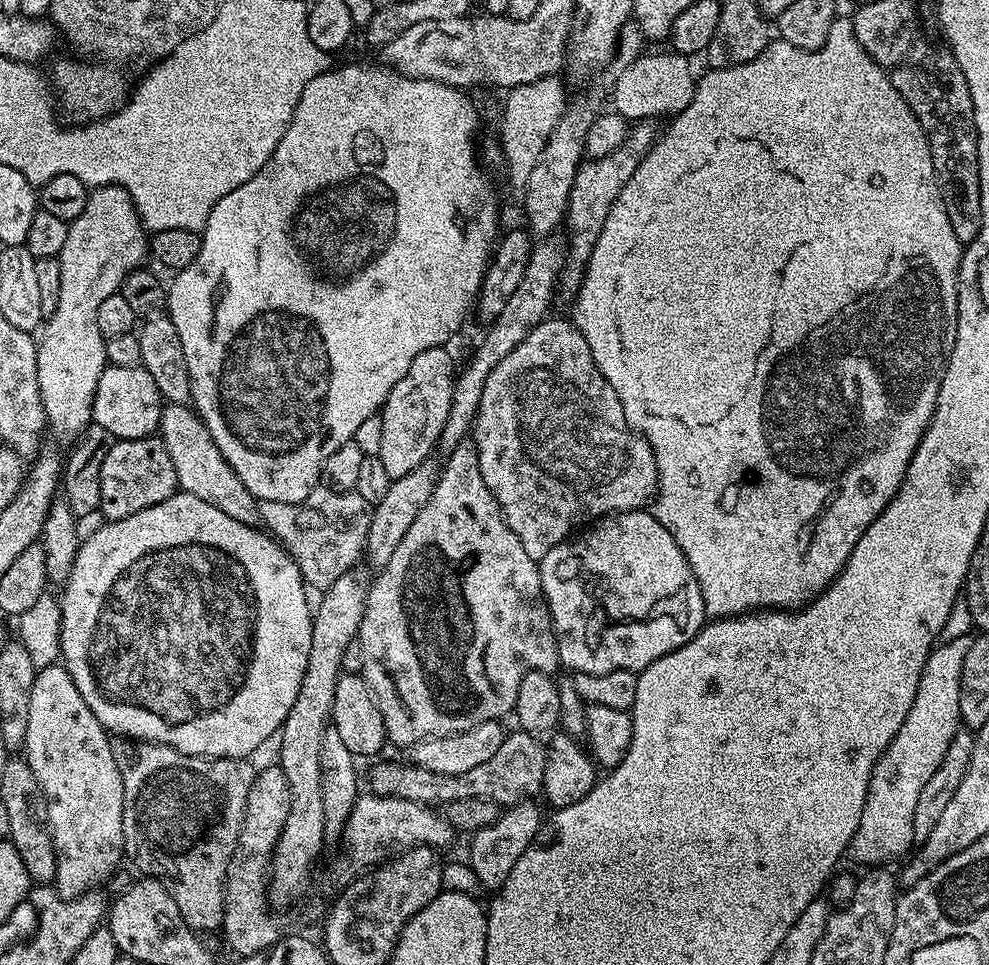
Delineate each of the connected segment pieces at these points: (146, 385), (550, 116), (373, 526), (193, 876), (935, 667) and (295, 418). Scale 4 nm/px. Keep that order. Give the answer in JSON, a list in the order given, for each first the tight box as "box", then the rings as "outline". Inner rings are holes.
[{"box":[92,364,162,440],"outline":[[[108,364],[98,378],[92,403],[92,423],[102,426],[116,440],[129,440],[153,435],[160,427],[162,397],[154,378],[144,367],[114,366]]]},{"box":[500,75,568,200],"outline":[[[559,75],[547,76],[536,82],[523,83],[522,86],[507,91],[504,116],[500,126],[501,153],[505,163],[508,162],[508,178],[512,194],[516,200],[523,199],[527,179],[534,170],[534,165],[541,157],[558,118],[562,116],[568,105],[568,97]]]},{"box":[364,458,441,570],"outline":[[[436,458],[424,460],[410,474],[402,474],[402,478],[391,481],[389,489],[382,500],[374,505],[372,517],[370,518],[370,530],[364,543],[364,556],[369,569],[379,570],[390,562],[394,550],[398,550],[398,542],[406,538],[406,530],[410,530],[410,525],[418,514],[422,514],[422,506],[430,502],[430,494],[434,494],[434,486],[440,477],[441,461]]]},{"box":[122,742,258,934],"outline":[[[140,742],[135,745],[136,749],[129,754],[128,757],[123,757],[122,760],[122,790],[124,791],[124,814],[122,816],[122,832],[124,834],[124,855],[126,857],[127,863],[132,863],[134,867],[140,871],[145,877],[158,880],[165,888],[168,889],[169,894],[174,898],[174,902],[178,906],[178,910],[182,914],[182,918],[186,922],[186,926],[193,928],[197,934],[205,934],[204,932],[212,932],[215,930],[223,929],[224,927],[224,879],[228,873],[228,863],[230,858],[234,854],[234,850],[238,846],[238,838],[240,837],[240,831],[244,825],[244,811],[246,810],[246,802],[248,801],[248,795],[250,794],[250,786],[254,786],[258,775],[257,765],[252,765],[253,762],[248,758],[241,758],[238,756],[184,756],[178,750],[174,750],[170,746],[165,744],[153,744],[151,742]]]},{"box":[846,635,972,866],"outline":[[[971,635],[956,636],[945,644],[937,643],[929,651],[918,690],[912,699],[910,714],[906,714],[898,734],[894,734],[890,746],[886,746],[872,771],[866,806],[862,810],[858,830],[854,830],[854,838],[850,838],[846,849],[847,859],[852,859],[854,863],[876,866],[888,862],[884,860],[902,855],[908,847],[913,847],[912,831],[918,794],[922,794],[922,786],[930,782],[930,774],[934,774],[938,762],[942,762],[946,746],[950,746],[954,734],[961,727],[958,698],[962,662],[966,662],[972,641]]]},{"box":[166,62,501,502],"outline":[[[380,62],[377,64],[344,64],[341,68],[329,67],[327,72],[318,74],[310,82],[306,82],[306,90],[302,90],[302,98],[298,98],[294,118],[290,122],[286,134],[282,134],[282,142],[278,142],[278,150],[274,150],[270,162],[266,162],[266,166],[262,166],[262,170],[258,170],[258,174],[254,174],[254,178],[250,178],[250,182],[242,182],[242,186],[238,186],[238,190],[230,190],[230,194],[226,194],[226,198],[222,198],[216,203],[214,210],[210,210],[210,218],[201,235],[201,250],[198,252],[198,256],[194,262],[172,276],[174,277],[172,285],[170,283],[167,285],[166,315],[174,322],[174,330],[178,330],[178,338],[182,338],[182,352],[186,354],[186,370],[192,391],[191,407],[206,426],[206,430],[210,432],[210,438],[214,440],[214,446],[218,446],[222,458],[226,458],[226,462],[230,462],[230,466],[238,474],[238,478],[242,478],[242,486],[246,486],[246,490],[250,490],[257,501],[269,499],[275,502],[302,502],[321,483],[326,458],[330,458],[330,454],[334,454],[334,450],[338,450],[338,446],[352,443],[358,426],[362,426],[362,422],[366,422],[366,418],[377,415],[383,409],[390,390],[394,390],[394,386],[398,386],[398,382],[402,382],[406,370],[410,370],[410,362],[414,362],[414,358],[418,358],[418,354],[422,354],[422,350],[447,345],[449,343],[447,340],[463,326],[468,312],[470,316],[473,311],[476,297],[480,294],[480,283],[484,281],[484,272],[488,268],[488,262],[501,228],[500,208],[496,205],[496,192],[488,185],[488,180],[484,177],[479,162],[476,161],[476,152],[478,156],[476,127],[480,124],[480,116],[476,113],[476,108],[468,96],[471,95],[467,91],[451,88],[437,80],[411,79],[397,69],[385,66]],[[256,224],[272,224],[272,248],[268,248],[268,240],[264,240],[264,236],[268,236],[268,228],[256,228]],[[264,268],[276,268],[276,276],[268,276],[268,272],[264,272]],[[264,280],[272,280],[272,284],[276,284],[276,320],[272,320],[272,308],[268,308],[268,304],[272,304],[272,296],[268,296],[268,292],[264,292]],[[260,368],[272,368],[272,372],[276,372],[276,376],[272,376],[272,380],[260,380],[260,388],[256,388],[256,372],[260,372]]]}]

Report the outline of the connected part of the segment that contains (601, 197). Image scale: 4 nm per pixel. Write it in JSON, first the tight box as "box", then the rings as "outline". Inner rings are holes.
{"box":[558,123,658,298],"outline":[[[637,123],[626,138],[626,142],[600,160],[585,159],[574,174],[574,184],[570,186],[570,200],[568,202],[568,215],[566,217],[566,243],[568,257],[564,260],[564,269],[560,272],[558,292],[561,297],[574,298],[580,292],[584,281],[584,269],[588,266],[588,259],[598,242],[598,238],[608,226],[610,206],[622,194],[622,186],[630,182],[630,174],[642,162],[642,158],[650,151],[658,138],[658,130],[653,123]]]}

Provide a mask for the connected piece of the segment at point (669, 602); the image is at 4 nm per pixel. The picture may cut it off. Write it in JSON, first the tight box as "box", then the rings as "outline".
{"box":[538,510,706,674],"outline":[[[648,510],[614,512],[610,516],[595,521],[591,526],[585,527],[576,535],[562,541],[558,546],[554,546],[554,550],[550,550],[550,554],[546,554],[546,558],[538,561],[542,590],[548,603],[548,613],[552,616],[552,628],[556,632],[556,645],[558,646],[560,662],[565,669],[568,667],[572,668],[573,673],[585,672],[586,674],[610,674],[610,670],[626,670],[639,674],[644,671],[646,666],[650,666],[666,654],[678,650],[700,633],[700,629],[706,623],[700,583],[696,580],[692,567],[686,562],[678,542],[674,542],[674,534],[670,534],[670,530],[666,530],[666,526],[662,526],[662,522],[658,522],[655,514]]]}

